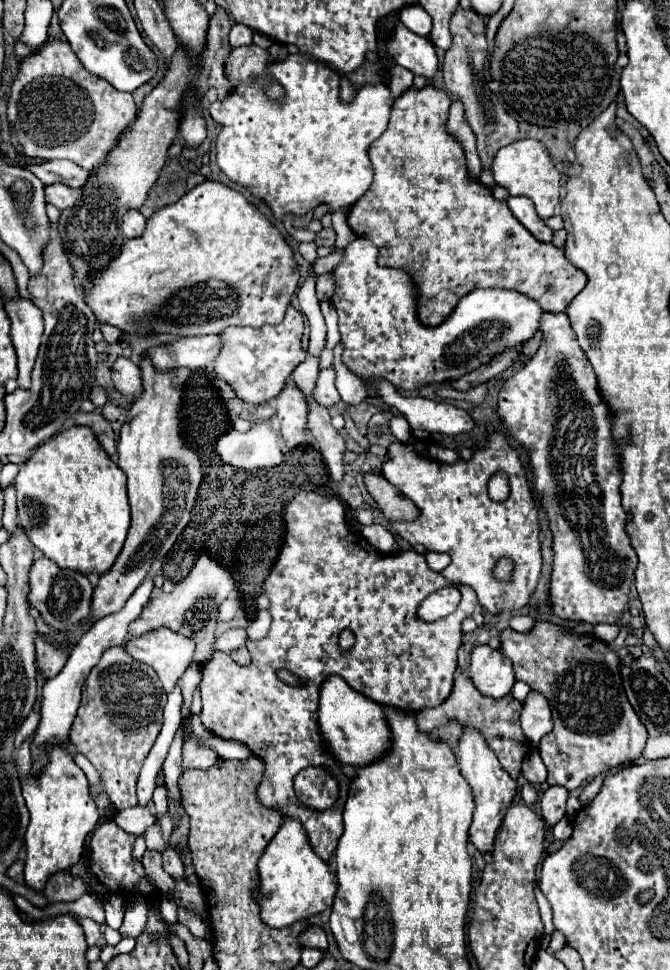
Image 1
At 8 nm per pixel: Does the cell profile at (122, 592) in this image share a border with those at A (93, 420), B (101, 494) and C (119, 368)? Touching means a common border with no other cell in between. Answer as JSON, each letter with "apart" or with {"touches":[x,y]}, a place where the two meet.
{"A":{"touches":[116,446]},"B":{"touches":[130,517]},"C":{"touches":[141,382]}}

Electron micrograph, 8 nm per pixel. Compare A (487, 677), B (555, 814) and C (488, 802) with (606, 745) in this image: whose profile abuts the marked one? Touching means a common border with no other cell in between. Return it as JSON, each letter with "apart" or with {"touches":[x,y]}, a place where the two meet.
{"A":{"touches":[511,664]},"B":{"touches":[562,786]},"C":"apart"}

